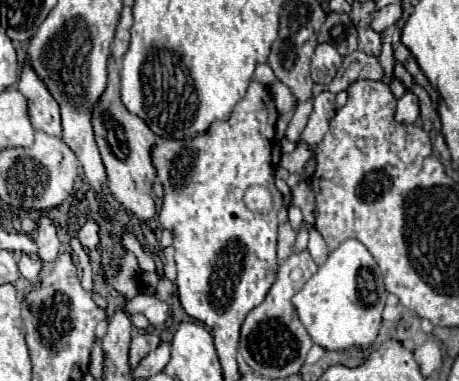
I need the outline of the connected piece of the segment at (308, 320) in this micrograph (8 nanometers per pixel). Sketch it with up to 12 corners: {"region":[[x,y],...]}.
{"region":[[347,239],[293,297],[317,345],[365,349],[383,275]]}

